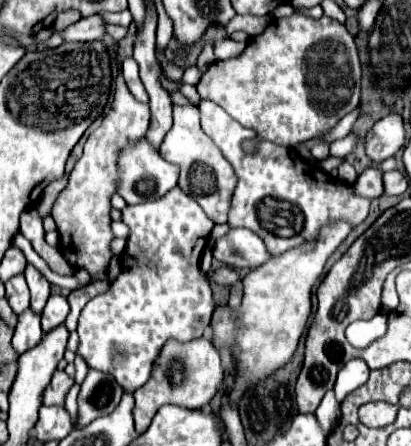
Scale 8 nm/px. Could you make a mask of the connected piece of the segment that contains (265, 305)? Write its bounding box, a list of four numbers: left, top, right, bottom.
[214,222,352,402]

